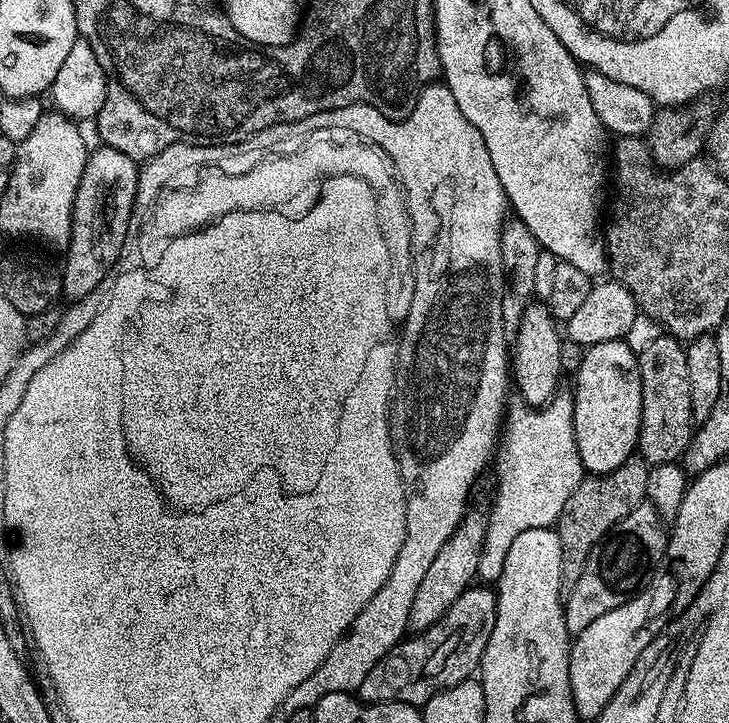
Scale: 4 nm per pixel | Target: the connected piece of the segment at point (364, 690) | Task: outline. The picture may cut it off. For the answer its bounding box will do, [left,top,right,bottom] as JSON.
[358,586,496,706]

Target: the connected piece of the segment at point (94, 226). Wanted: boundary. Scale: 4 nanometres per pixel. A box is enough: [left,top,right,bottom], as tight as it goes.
[62,146,140,301]

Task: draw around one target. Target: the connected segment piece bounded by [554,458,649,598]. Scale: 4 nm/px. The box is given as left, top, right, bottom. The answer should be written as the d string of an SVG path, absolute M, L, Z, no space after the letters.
M643 459L628 460L618 470L605 476L585 475L579 486L566 500L565 508L554 525L562 542L562 574L560 575L560 595L566 598L578 586L582 570L594 550L594 546L617 524L634 506L645 503L646 478L649 465Z

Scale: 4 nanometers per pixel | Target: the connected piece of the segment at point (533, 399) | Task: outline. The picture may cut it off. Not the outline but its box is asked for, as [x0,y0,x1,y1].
[510,302,563,408]

